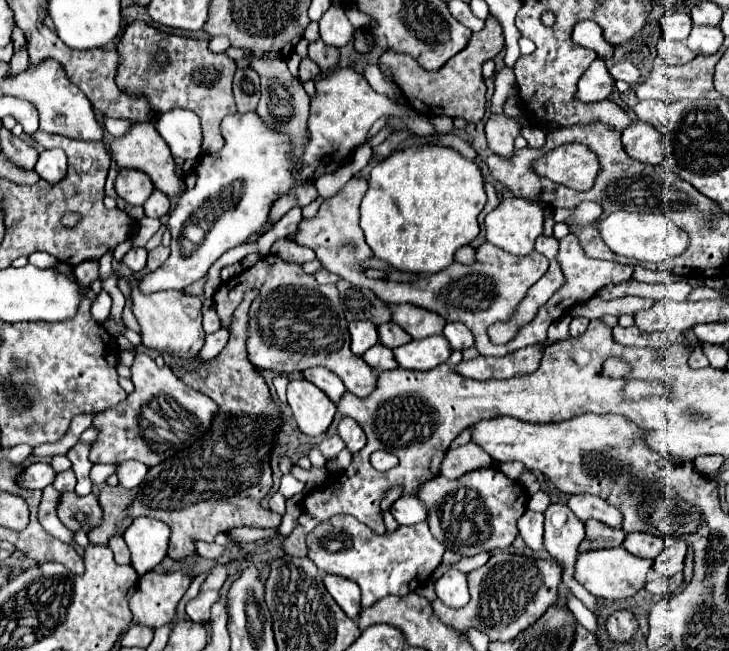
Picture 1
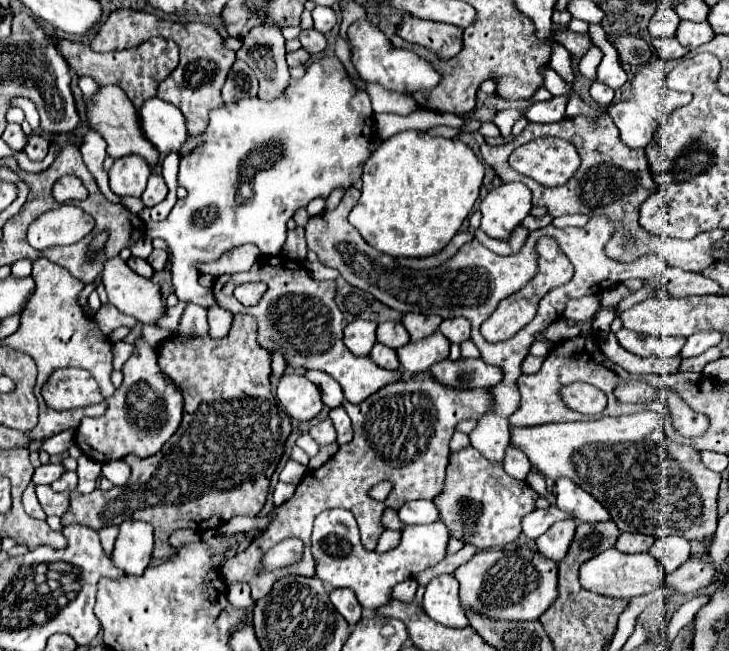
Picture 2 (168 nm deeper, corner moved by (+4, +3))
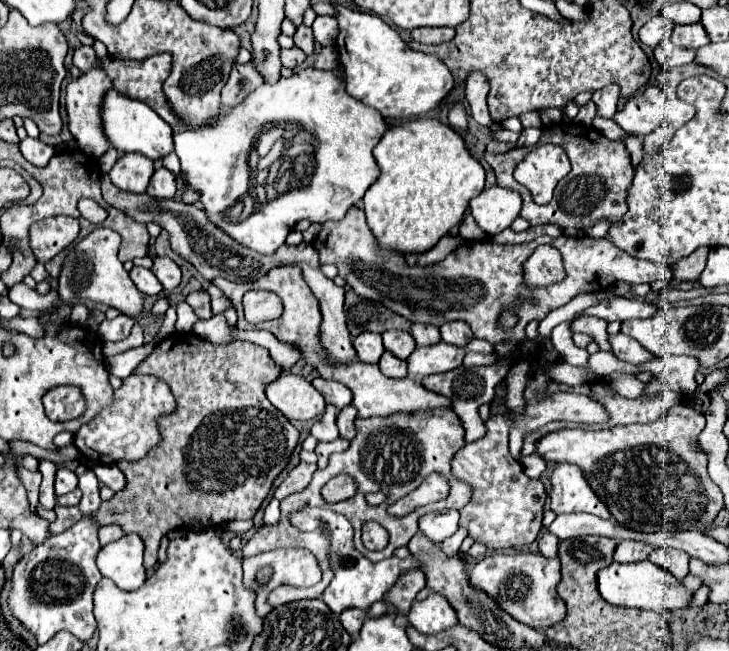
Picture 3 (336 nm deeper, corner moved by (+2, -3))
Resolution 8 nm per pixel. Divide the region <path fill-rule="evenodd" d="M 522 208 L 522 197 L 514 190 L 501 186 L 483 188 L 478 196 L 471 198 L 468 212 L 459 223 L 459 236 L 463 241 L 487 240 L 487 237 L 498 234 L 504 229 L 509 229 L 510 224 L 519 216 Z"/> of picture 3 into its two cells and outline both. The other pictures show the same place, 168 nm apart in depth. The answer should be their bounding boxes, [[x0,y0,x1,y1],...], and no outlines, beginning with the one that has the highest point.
[[468,185,522,237],[459,212,487,241]]

